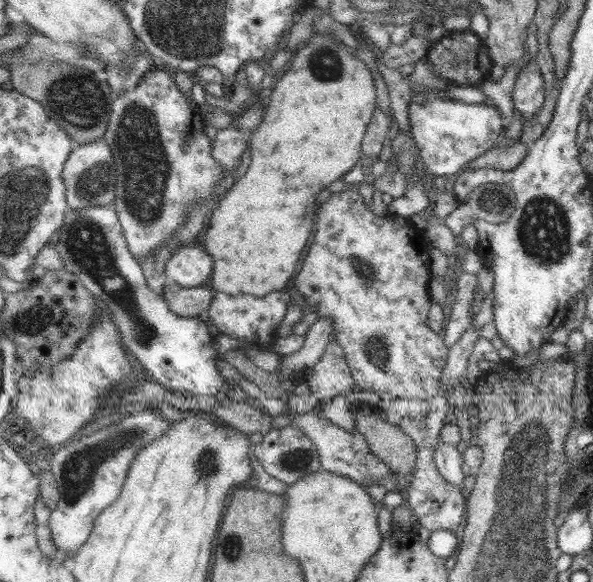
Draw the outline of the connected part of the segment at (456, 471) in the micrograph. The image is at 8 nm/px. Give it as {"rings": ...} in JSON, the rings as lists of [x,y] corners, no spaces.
{"rings":[[[437,439],[437,448],[433,451],[433,458],[440,475],[448,483],[456,486],[461,486],[465,477],[462,471],[462,449],[461,445],[450,446]]]}

